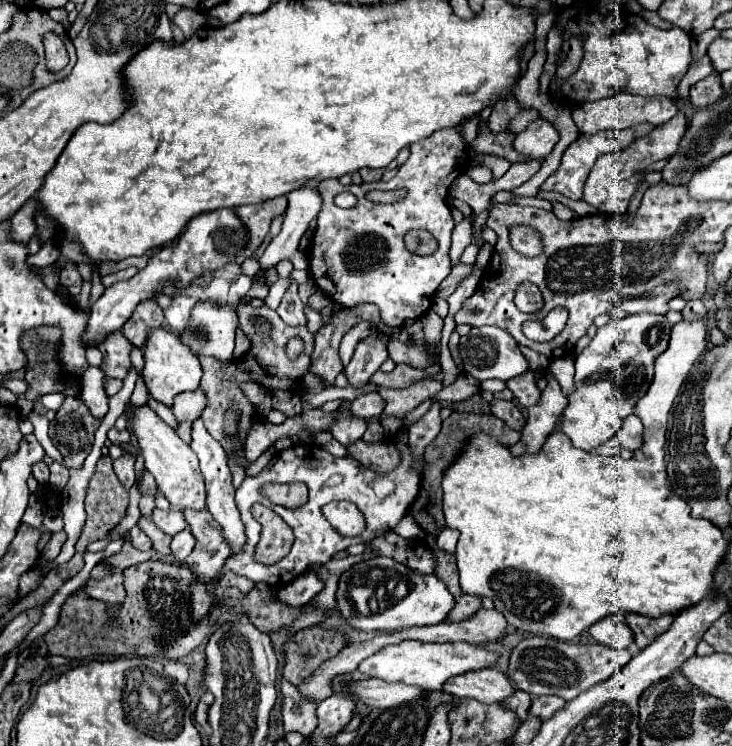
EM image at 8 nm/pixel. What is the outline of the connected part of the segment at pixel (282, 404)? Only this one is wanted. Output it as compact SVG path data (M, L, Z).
M274 391L272 395L272 405L286 417L296 417L302 413L300 409L300 397L294 395L292 391Z

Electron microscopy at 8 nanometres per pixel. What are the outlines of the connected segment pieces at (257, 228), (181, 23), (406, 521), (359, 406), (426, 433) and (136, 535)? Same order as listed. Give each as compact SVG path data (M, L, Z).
M274 197L274 199L266 199L262 203L256 203L256 205L242 205L242 207L234 209L234 213L240 217L240 221L244 223L246 233L248 233L246 249L240 251L240 255L236 257L238 263L252 257L252 253L260 247L260 243L264 241L264 237L268 233L270 221L276 215L282 215L284 211L286 211L286 197Z
M182 9L176 17L174 17L174 25L178 25L184 33L184 39L188 39L192 33L196 33L198 29L208 25L208 19L200 13L194 13L192 9Z
M406 515L396 527L394 527L394 533L396 535L402 535L402 539L422 539L424 537L424 531L416 525L416 521Z
M366 393L366 395L360 395L352 401L354 415L358 415L360 419L366 419L366 421L378 419L382 415L384 407L386 407L386 403L378 393Z
M434 401L430 411L410 427L410 445L412 445L414 455L422 455L426 445L430 445L438 437L440 429L442 429L440 403Z
M134 527L132 531L130 531L130 543L136 547L136 549L140 549L140 551L150 551L152 549L152 539L140 529L140 527Z

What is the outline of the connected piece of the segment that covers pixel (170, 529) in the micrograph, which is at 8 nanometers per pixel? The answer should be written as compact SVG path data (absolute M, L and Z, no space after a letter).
M170 507L170 509L166 509L166 511L154 509L152 521L156 523L158 529L162 529L162 531L168 533L168 535L176 535L178 531L182 531L182 529L188 527L188 523L186 523L186 519L184 519L184 513L178 511L178 509L174 509L174 507Z

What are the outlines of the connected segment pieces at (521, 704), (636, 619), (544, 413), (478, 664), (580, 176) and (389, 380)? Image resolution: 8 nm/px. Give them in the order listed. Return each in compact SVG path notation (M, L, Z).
M518 691L518 695L512 695L512 701L506 701L508 705L508 709L512 709L512 711L516 711L518 715L518 719L520 721L526 721L526 717L528 717L528 709L530 709L530 701L532 701L532 697L530 695L526 695L524 691Z
M626 615L626 623L634 633L634 641L640 649L650 645L658 635L666 633L672 625L672 615L664 615L662 619L646 619L640 615Z
M550 371L546 379L548 387L542 391L540 403L528 409L528 421L520 437L520 441L526 445L528 455L534 455L542 449L544 441L556 427L558 415L562 415L562 407L566 407L566 397Z
M402 641L398 645L384 647L378 655L372 655L360 665L360 673L368 677L380 677L388 681L402 681L402 683L418 683L418 687L426 687L426 691L440 691L442 685L456 675L482 671L494 667L498 655L474 645L474 643L422 643L422 641Z
M616 129L598 133L580 133L578 139L564 151L560 167L540 185L542 191L558 191L580 201L588 173L596 159L606 153L618 153Z
M438 361L430 367L426 367L426 369L414 369L408 363L398 363L396 369L392 372L376 371L370 381L382 387L406 389L406 387L410 387L418 381L424 381L426 377L432 377L436 373L440 373L440 363Z

